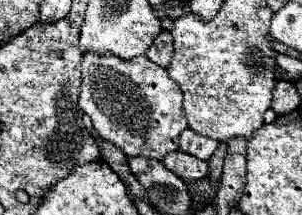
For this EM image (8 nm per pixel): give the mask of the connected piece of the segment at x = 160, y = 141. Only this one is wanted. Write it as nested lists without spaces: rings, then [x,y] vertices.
[[[84,55],[78,105],[92,119],[98,135],[120,147],[126,157],[142,155],[160,161],[166,153],[178,149],[178,137],[188,127],[180,87],[164,67],[152,63],[146,55],[130,61],[114,55]]]

